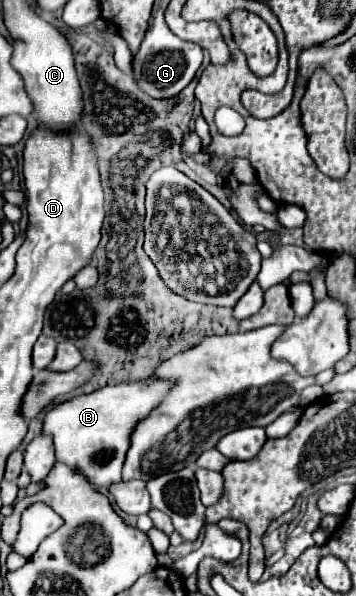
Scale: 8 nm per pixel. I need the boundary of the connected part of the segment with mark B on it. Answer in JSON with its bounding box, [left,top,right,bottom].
[43,378,175,488]

